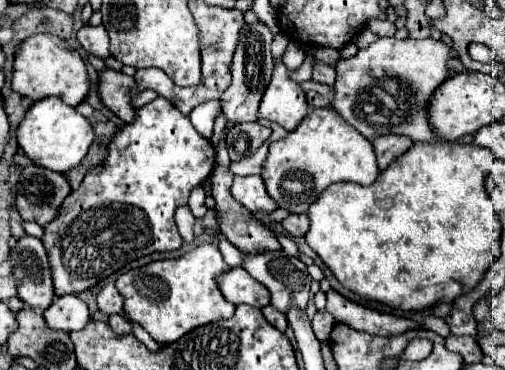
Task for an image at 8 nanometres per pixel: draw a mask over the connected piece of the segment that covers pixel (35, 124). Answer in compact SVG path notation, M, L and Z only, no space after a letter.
M43 98L35 102L17 128L17 142L23 152L37 164L55 172L69 172L79 166L85 158L91 142L95 140L95 130L91 122L81 116L75 108L67 106L59 98Z

